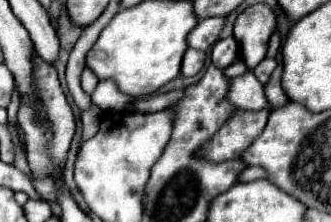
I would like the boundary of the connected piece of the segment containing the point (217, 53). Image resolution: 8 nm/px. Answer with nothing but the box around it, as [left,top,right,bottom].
[211,37,237,69]

